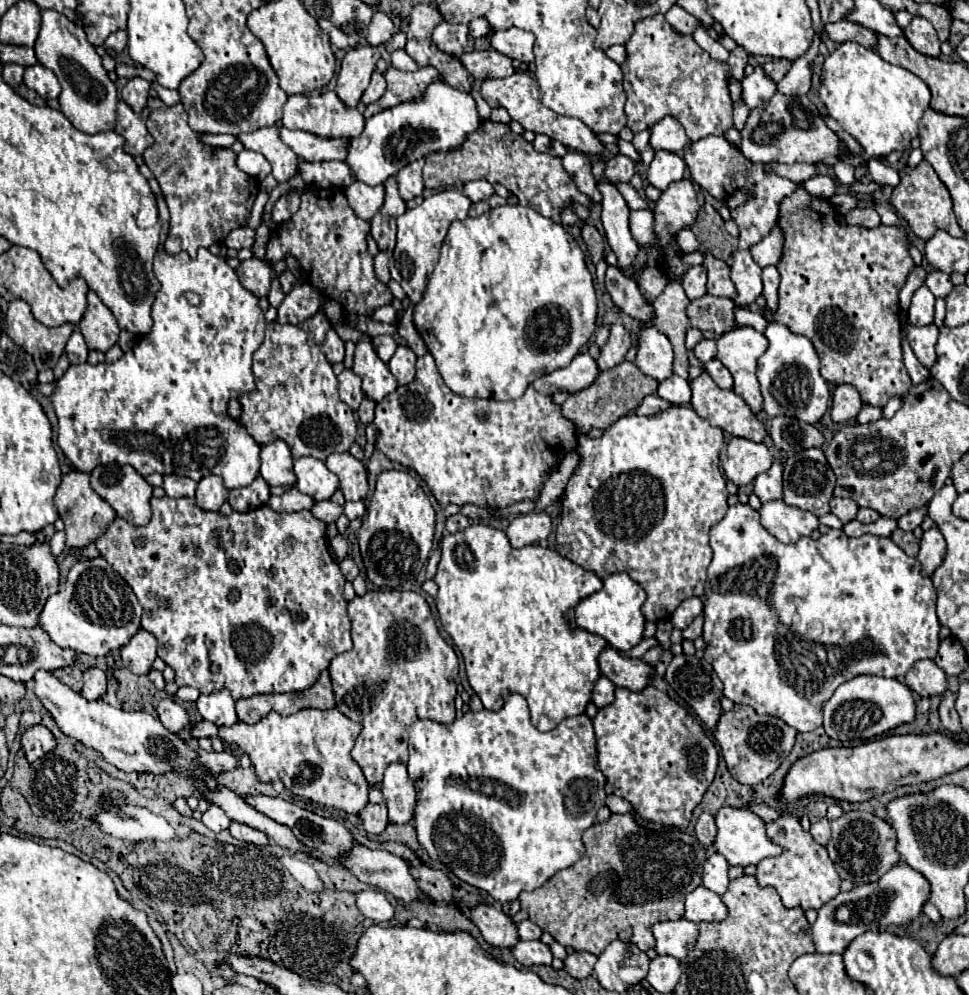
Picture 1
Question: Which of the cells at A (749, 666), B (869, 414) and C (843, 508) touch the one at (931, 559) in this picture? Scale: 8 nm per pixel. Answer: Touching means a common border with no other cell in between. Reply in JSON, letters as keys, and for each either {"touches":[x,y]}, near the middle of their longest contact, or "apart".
{"A":{"touches":[920,568]},"B":"apart","C":"apart"}

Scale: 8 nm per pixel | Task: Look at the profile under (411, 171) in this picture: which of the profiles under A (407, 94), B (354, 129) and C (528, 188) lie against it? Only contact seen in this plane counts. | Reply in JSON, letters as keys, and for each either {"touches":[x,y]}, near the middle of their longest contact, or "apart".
{"A":"apart","B":"apart","C":{"touches":[422,175]}}

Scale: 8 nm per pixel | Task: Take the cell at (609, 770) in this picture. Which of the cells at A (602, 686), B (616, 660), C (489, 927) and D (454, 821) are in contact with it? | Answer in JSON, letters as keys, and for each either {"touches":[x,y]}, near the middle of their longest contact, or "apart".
{"A":{"touches":[612,701]},"B":{"touches":[631,690]},"C":"apart","D":{"touches":[596,752]}}

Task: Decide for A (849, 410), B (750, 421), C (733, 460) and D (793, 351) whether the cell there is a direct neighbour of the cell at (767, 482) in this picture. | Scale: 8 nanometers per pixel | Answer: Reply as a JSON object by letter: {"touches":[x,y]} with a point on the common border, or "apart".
{"A":"apart","B":"apart","C":{"touches":[764,471]},"D":"apart"}

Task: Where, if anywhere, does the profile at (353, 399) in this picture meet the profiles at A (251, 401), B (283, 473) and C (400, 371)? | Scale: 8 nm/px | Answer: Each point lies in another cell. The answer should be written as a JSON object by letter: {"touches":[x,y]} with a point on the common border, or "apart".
{"A":{"touches":[342,399]},"B":"apart","C":"apart"}

